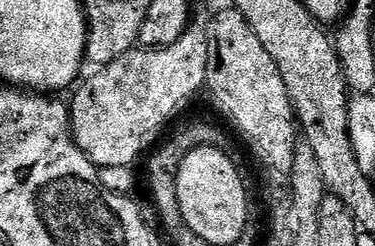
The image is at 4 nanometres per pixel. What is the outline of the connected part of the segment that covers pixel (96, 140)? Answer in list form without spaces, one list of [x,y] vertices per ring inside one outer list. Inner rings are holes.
[[[187,29],[172,45],[135,49],[116,57],[116,61],[99,66],[95,70],[98,72],[75,93],[74,100],[69,100],[68,103],[70,129],[79,152],[87,155],[91,163],[99,169],[134,165],[138,158],[139,160],[143,158],[142,150],[145,147],[153,148],[163,138],[162,130],[173,121],[178,107],[184,106],[198,90],[201,92],[205,88],[207,65],[206,35],[203,32]]]

